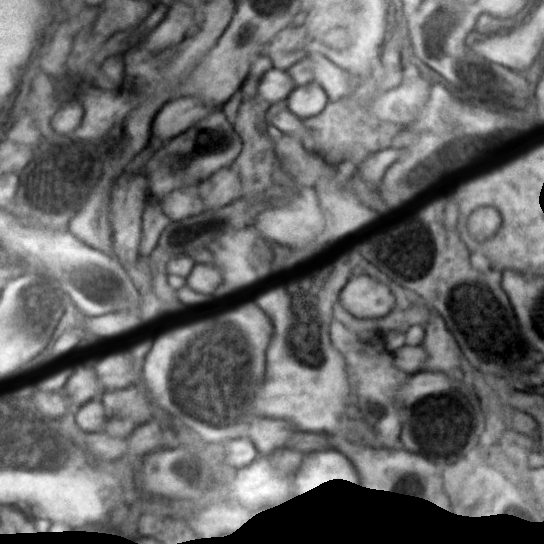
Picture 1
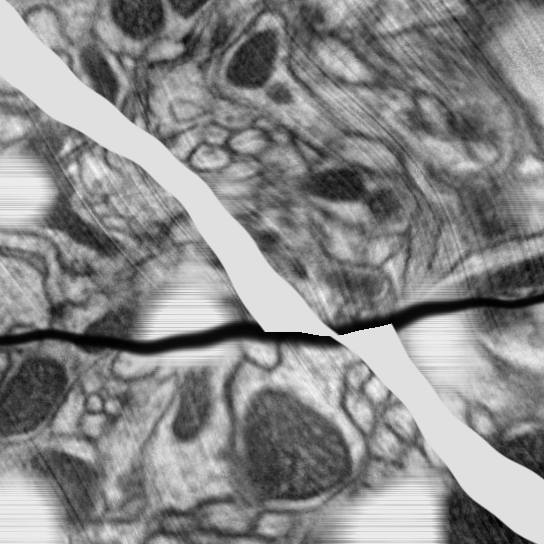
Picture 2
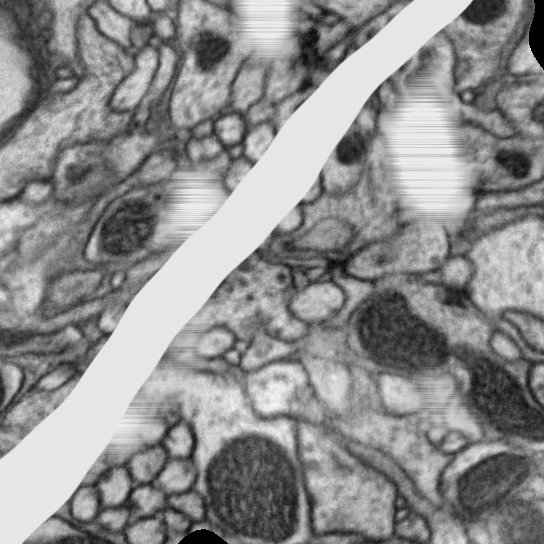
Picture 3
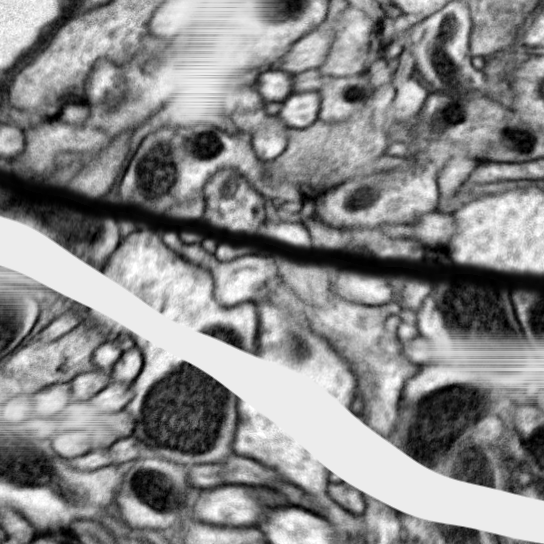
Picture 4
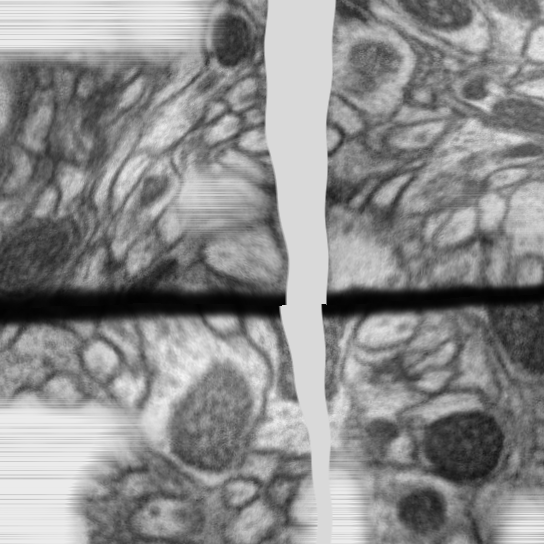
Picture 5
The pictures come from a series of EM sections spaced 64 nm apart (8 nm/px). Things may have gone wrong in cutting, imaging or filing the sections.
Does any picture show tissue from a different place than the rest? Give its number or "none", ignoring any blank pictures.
none

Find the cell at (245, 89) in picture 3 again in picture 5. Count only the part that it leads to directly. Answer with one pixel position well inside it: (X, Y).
(241, 95)

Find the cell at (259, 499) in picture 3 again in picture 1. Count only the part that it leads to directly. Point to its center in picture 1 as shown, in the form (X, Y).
(209, 356)

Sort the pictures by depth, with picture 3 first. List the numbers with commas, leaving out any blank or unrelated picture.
3, 4, 2, 1, 5

